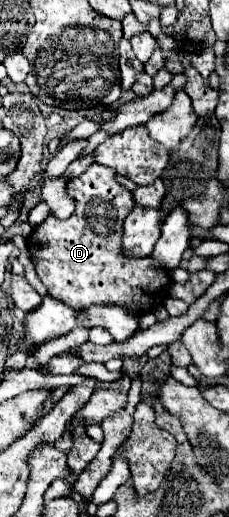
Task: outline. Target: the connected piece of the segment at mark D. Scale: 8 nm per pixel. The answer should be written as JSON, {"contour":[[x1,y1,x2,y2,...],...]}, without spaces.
{"contour":[[93,163,83,175,67,183,67,193,75,201,75,213,65,221,49,215,27,239,29,255,49,295,73,309,87,309,91,305,123,305,133,313,141,313,143,305,147,305,147,311,153,311,167,299,171,283,169,273,153,267,151,257,127,261,117,255,119,241,123,239,123,221,135,207,131,191,115,181,113,169]]}

